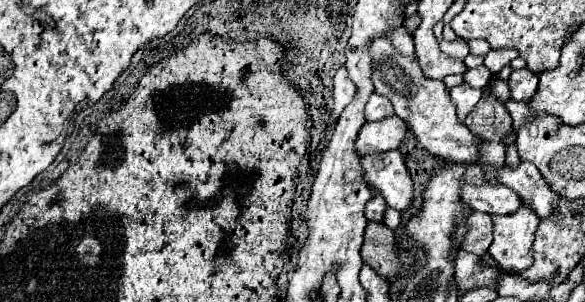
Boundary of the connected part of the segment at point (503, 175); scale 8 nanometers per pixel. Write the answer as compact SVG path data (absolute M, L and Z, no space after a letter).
M519 160L519 166L515 166L515 168L499 166L495 170L495 176L497 176L499 184L509 186L525 202L529 202L535 208L535 212L539 214L539 218L547 218L547 214L551 214L555 202L559 202L559 194L547 186L547 182L539 174L537 166L527 160Z

